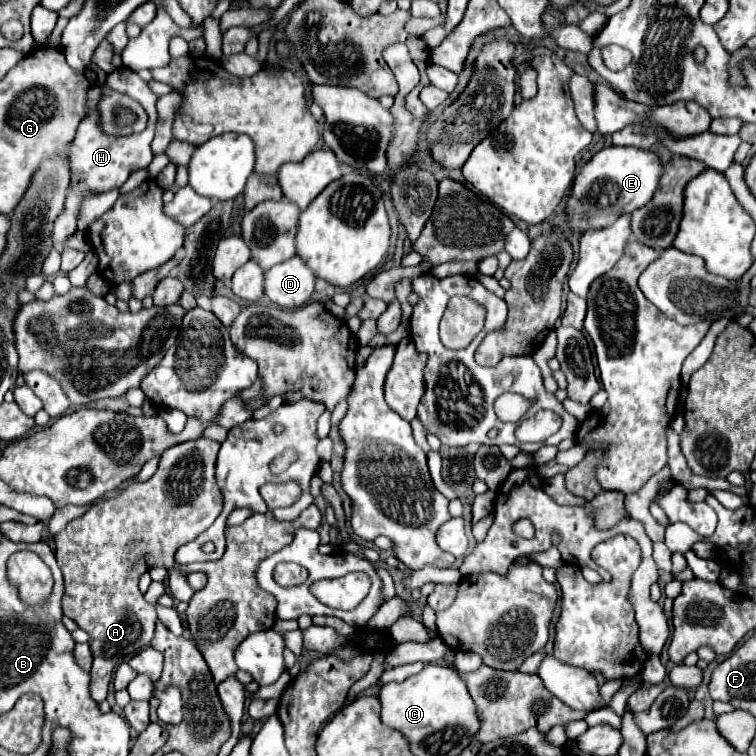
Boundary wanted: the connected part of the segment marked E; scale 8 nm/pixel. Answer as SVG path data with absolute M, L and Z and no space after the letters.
M606 147L598 151L574 179L572 195L568 199L570 227L576 231L586 231L594 227L608 227L622 213L632 213L634 209L646 205L658 183L662 179L662 161L650 149L638 147Z

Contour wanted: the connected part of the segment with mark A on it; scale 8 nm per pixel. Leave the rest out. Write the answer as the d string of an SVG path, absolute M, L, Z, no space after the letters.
M206 437L192 439L166 449L158 463L158 471L152 479L140 485L130 485L120 497L94 505L86 515L74 519L72 523L68 523L64 531L54 535L56 559L64 573L64 615L76 621L78 627L90 635L90 649L94 655L90 671L90 693L96 699L96 703L106 699L112 671L124 661L124 657L134 655L150 645L152 613L156 611L138 591L140 575L152 567L172 567L176 551L184 543L192 541L196 535L206 531L222 511L224 495L214 477L218 449L220 443Z

